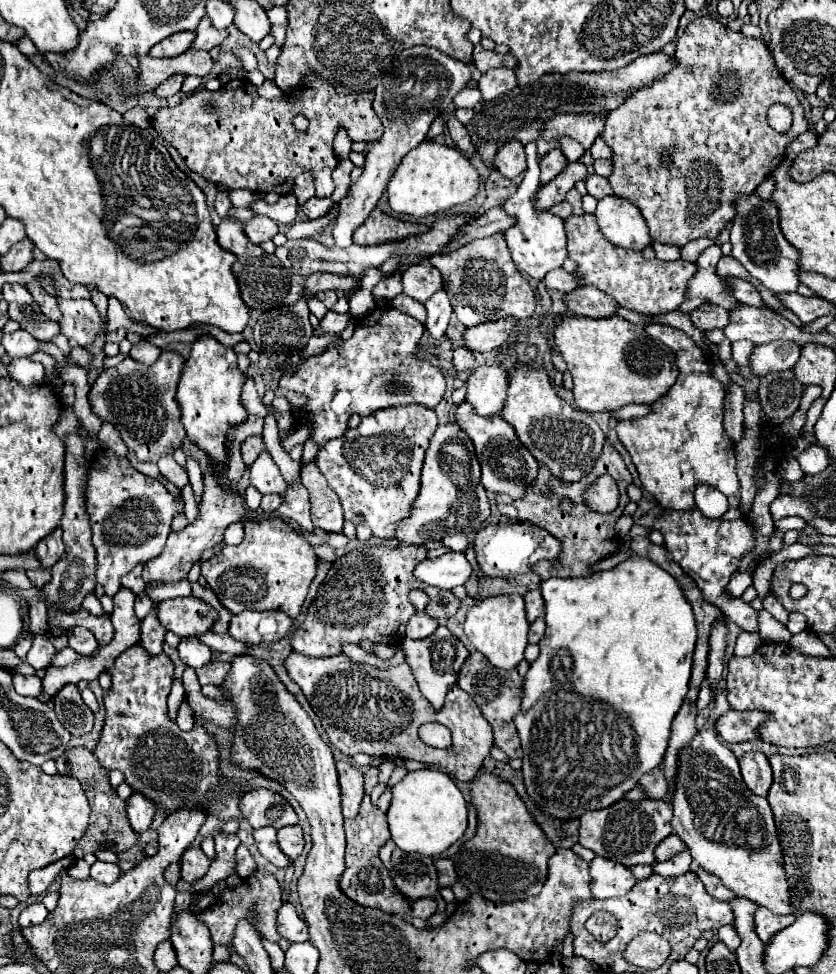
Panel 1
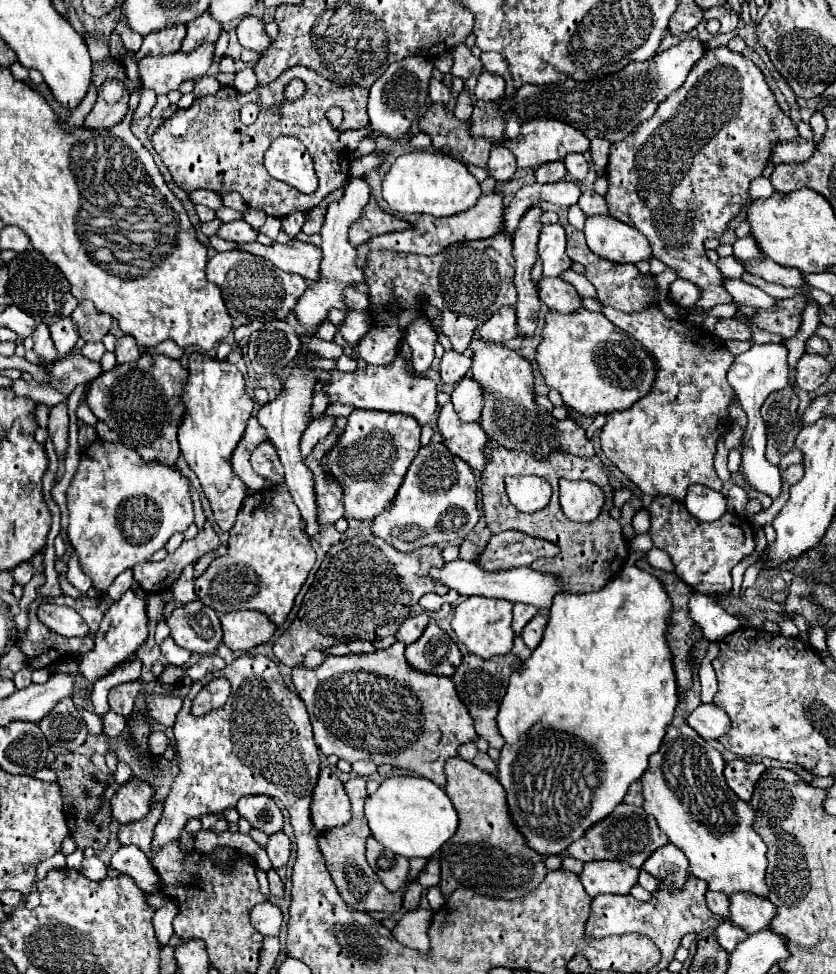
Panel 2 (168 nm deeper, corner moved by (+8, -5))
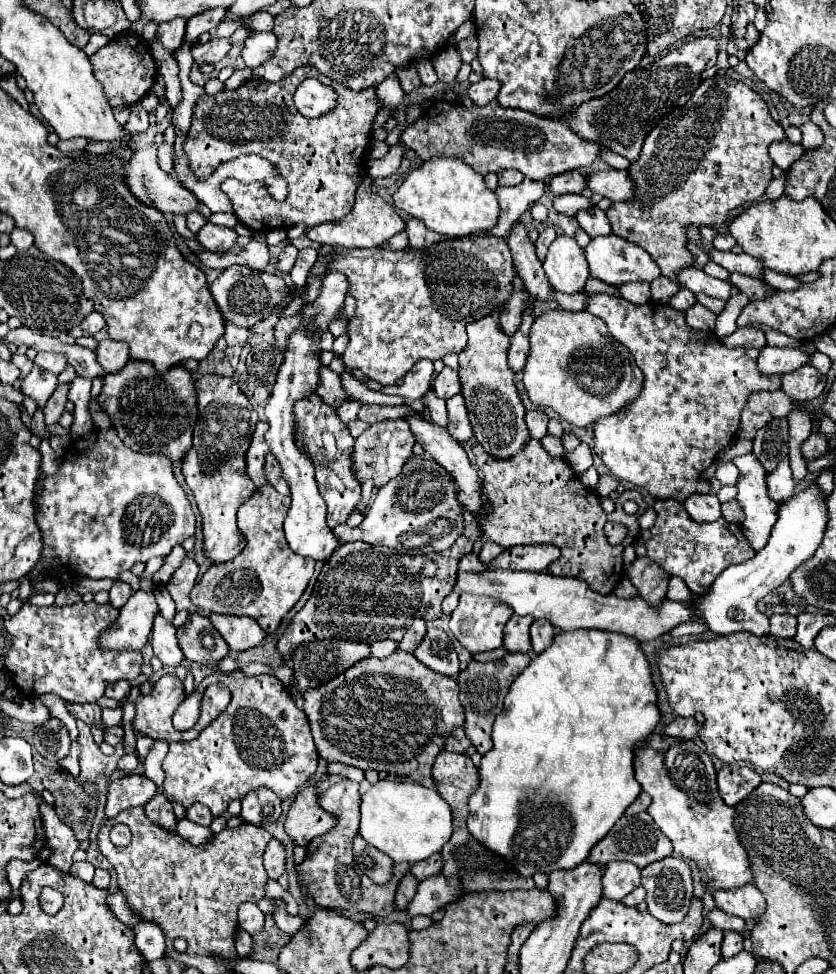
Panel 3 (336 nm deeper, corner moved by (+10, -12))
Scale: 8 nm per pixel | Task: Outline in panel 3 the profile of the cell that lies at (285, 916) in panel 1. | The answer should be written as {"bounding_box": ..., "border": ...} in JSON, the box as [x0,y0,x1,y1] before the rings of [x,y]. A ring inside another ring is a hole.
{"bounding_box":[238,904,266,936],"border":[[[242,904],[238,908],[238,926],[246,930],[250,936],[256,936],[264,930],[266,916],[260,912],[256,904]]]}

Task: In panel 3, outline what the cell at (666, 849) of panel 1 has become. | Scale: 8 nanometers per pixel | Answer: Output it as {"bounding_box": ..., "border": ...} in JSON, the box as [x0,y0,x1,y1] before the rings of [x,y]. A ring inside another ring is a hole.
{"bounding_box":[642,856,692,924],"border":[[[668,856],[666,860],[658,860],[658,864],[648,864],[642,870],[642,886],[646,888],[646,904],[648,904],[648,912],[652,916],[656,916],[658,920],[666,922],[666,924],[674,924],[680,922],[688,908],[690,908],[690,900],[692,900],[692,876],[690,876],[690,868],[684,860]]]}

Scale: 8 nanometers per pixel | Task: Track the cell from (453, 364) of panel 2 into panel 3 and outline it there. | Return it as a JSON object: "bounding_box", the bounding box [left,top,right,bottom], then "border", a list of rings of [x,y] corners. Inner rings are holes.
{"bounding_box":[432,366,462,400],"border":[[[444,366],[444,370],[436,376],[436,380],[434,380],[434,384],[432,384],[432,390],[434,390],[434,394],[436,394],[438,398],[442,398],[442,400],[448,400],[448,398],[452,398],[454,394],[458,394],[458,392],[462,390],[462,388],[460,388],[458,372],[452,370],[452,368],[448,368],[448,366]]]}

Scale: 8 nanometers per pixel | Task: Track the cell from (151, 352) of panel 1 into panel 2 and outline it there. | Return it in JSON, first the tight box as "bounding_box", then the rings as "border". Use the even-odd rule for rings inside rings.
{"bounding_box":[114,335,140,363],"border":[[[124,335],[116,341],[114,355],[116,355],[118,363],[130,363],[130,361],[136,361],[136,357],[140,357],[140,349],[138,349],[136,341],[132,341],[132,337]]]}

